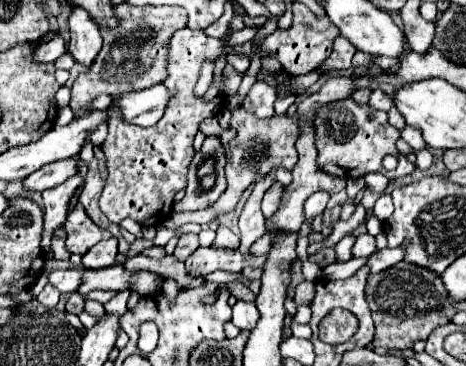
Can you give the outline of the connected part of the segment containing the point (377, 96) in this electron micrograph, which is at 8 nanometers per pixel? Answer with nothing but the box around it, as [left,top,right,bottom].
[368,89,394,111]

